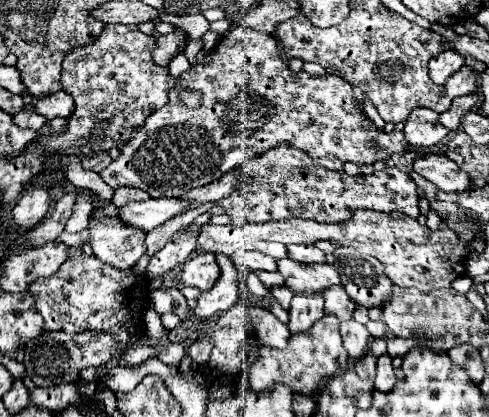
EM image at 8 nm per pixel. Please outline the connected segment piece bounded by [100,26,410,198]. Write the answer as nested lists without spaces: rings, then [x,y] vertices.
[[[238,26],[226,32],[222,40],[224,40],[222,46],[216,44],[216,48],[210,50],[208,64],[204,66],[194,64],[190,70],[180,74],[180,86],[196,86],[196,90],[204,94],[202,108],[194,112],[178,112],[178,96],[172,96],[172,88],[170,88],[168,104],[152,112],[152,116],[148,116],[146,122],[132,132],[130,140],[124,142],[120,156],[112,160],[110,166],[100,172],[106,184],[110,184],[112,188],[136,186],[148,192],[150,198],[178,198],[192,188],[206,186],[218,180],[222,174],[234,170],[236,166],[244,164],[246,160],[254,156],[262,156],[264,152],[268,152],[270,148],[282,142],[294,144],[296,148],[304,150],[314,162],[318,162],[320,166],[328,170],[342,170],[344,162],[354,162],[358,166],[374,164],[378,160],[390,160],[394,154],[402,154],[408,150],[410,144],[406,142],[400,130],[398,130],[398,142],[396,142],[394,134],[386,134],[384,130],[378,130],[374,122],[362,114],[352,94],[352,86],[344,78],[332,76],[332,74],[310,76],[304,70],[292,72],[276,36],[260,34],[250,28]]]

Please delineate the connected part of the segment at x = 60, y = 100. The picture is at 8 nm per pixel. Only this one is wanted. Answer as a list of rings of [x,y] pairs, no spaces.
[[[56,92],[44,100],[34,100],[36,112],[46,116],[48,120],[52,118],[70,118],[74,112],[74,100],[68,92]]]

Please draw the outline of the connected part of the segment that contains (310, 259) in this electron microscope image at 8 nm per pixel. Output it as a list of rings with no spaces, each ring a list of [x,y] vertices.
[[[290,244],[288,256],[300,264],[324,264],[326,262],[326,254],[312,244]]]

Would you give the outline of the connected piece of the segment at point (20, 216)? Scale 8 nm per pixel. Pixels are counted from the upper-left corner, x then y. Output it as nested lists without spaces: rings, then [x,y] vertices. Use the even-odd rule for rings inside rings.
[[[32,186],[30,190],[26,190],[20,200],[16,202],[12,214],[16,224],[22,230],[28,230],[32,226],[36,226],[48,212],[50,208],[50,194],[46,188],[42,186]]]

